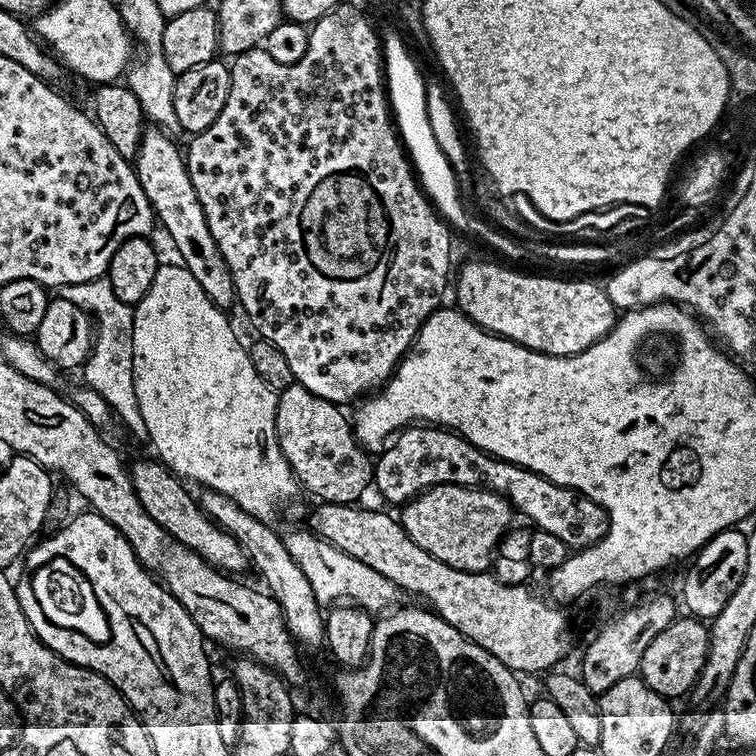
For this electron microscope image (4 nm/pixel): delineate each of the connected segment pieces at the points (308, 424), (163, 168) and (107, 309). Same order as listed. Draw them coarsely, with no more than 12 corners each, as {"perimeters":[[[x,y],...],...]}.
{"perimeters":[[[293,383],[278,446],[301,489],[356,504],[374,460],[343,407]],[[145,127],[134,157],[153,217],[210,302],[231,309],[230,266],[185,153]],[[106,278],[63,285],[94,325],[83,383],[134,439],[133,305]]]}

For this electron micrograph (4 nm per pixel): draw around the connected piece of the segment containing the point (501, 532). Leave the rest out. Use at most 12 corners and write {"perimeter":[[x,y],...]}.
{"perimeter":[[436,484],[398,519],[426,554],[486,572],[514,509],[479,486]]}

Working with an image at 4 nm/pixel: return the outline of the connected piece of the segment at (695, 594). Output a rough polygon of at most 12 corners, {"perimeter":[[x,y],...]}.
{"perimeter":[[733,526],[687,565],[689,617],[711,622],[746,574],[747,535]]}

